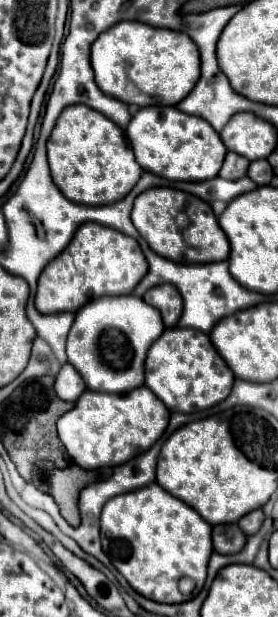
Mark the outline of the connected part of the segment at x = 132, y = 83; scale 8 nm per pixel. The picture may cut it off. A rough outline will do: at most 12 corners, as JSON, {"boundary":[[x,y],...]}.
{"boundary":[[119,22],[91,46],[103,94],[177,106],[197,84],[187,34]]}

